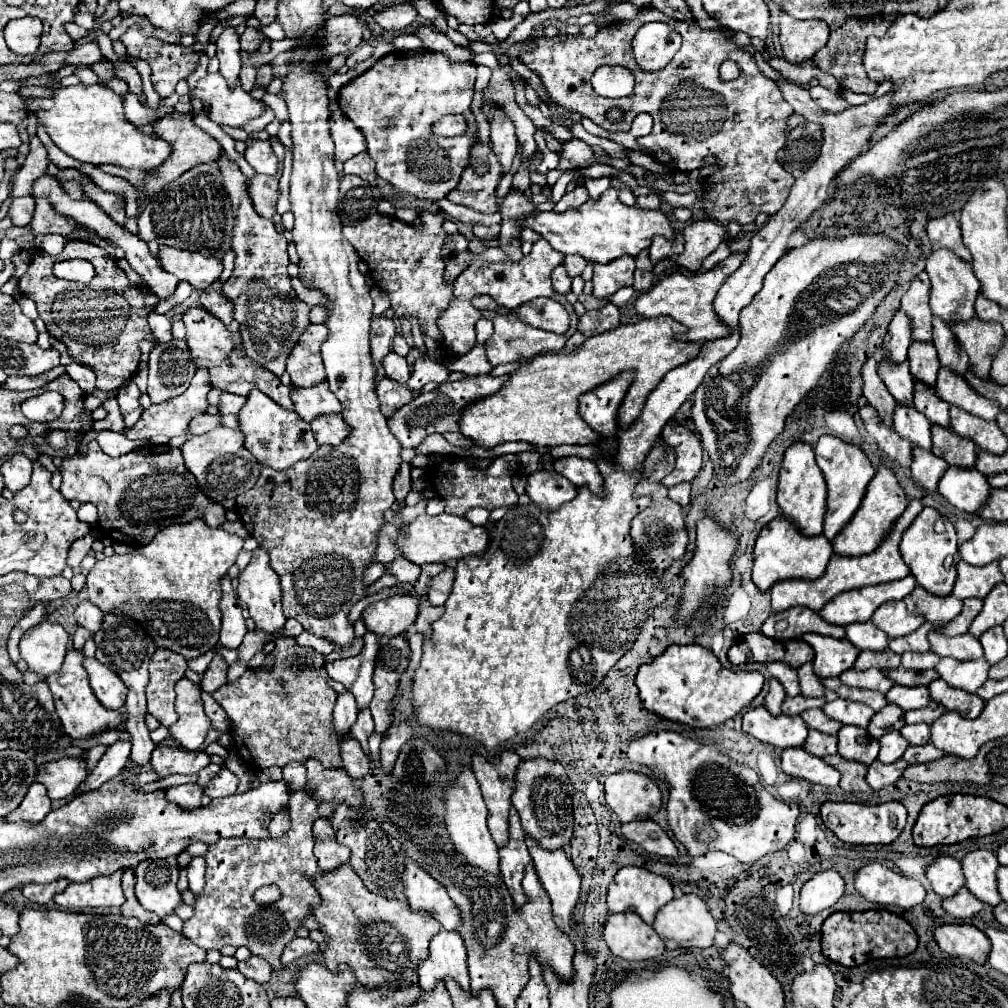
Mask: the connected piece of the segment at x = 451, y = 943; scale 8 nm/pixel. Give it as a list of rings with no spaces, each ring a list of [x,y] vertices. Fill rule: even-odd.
[[[446,929],[434,935],[430,941],[430,955],[420,963],[418,975],[420,987],[424,991],[432,991],[436,983],[444,981],[446,977],[452,977],[466,993],[470,993],[466,949],[462,937],[456,931]]]

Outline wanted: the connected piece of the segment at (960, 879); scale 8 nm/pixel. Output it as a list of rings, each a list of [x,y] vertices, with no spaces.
[[[940,857],[936,859],[928,869],[926,877],[932,883],[932,889],[940,897],[952,897],[960,887],[964,887],[964,873],[960,867],[960,861],[952,857]]]

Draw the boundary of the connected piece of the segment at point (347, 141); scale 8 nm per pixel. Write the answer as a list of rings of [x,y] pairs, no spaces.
[[[332,111],[330,113],[330,129],[332,129],[332,139],[336,143],[336,159],[346,161],[362,151],[366,151],[366,139],[360,133],[360,129],[356,129],[356,125],[352,125],[352,121],[342,115],[342,111]]]

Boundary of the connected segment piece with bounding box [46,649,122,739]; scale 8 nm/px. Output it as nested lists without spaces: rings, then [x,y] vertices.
[[[70,649],[66,653],[66,659],[64,659],[60,673],[50,675],[46,679],[46,683],[52,691],[54,703],[56,703],[56,713],[64,725],[64,731],[68,735],[72,735],[72,739],[86,739],[92,733],[96,733],[98,729],[114,729],[116,725],[122,723],[120,711],[104,709],[102,703],[96,699],[96,695],[88,683],[88,673],[82,667],[82,661],[84,661],[84,653],[78,649]]]

